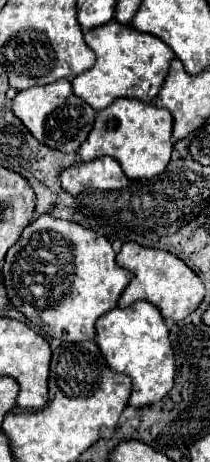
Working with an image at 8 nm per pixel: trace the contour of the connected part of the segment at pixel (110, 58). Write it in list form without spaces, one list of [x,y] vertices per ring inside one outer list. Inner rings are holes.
[[[115,20],[85,32],[85,44],[95,52],[97,62],[91,70],[73,78],[71,86],[75,96],[83,98],[93,110],[107,108],[117,98],[137,98],[141,102],[153,102],[165,76],[169,62],[175,58],[171,48],[153,34],[137,32],[127,24]]]

